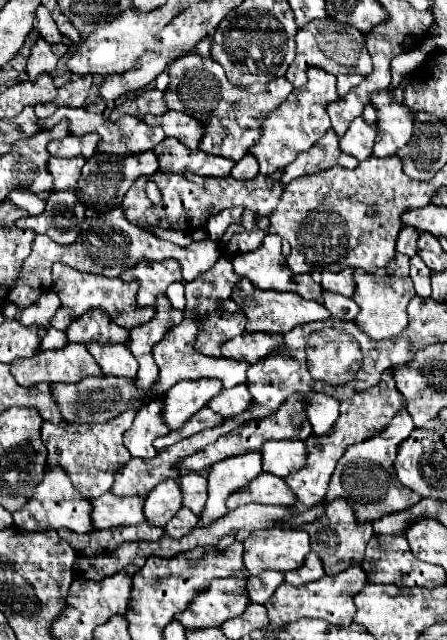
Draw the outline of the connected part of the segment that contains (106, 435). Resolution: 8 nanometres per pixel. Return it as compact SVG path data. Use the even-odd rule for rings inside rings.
M152 393L150 397L140 397L128 403L126 411L122 411L120 415L116 415L114 419L106 421L106 423L96 423L96 425L68 425L68 427L56 427L54 423L44 423L42 425L42 441L48 449L48 465L50 467L62 467L66 471L66 475L72 479L74 489L86 497L86 499L94 499L104 495L106 491L110 491L116 473L120 471L120 467L124 467L124 463L130 461L128 449L122 443L122 435L126 433L126 429L132 425L136 413L150 401L160 401L162 395Z

